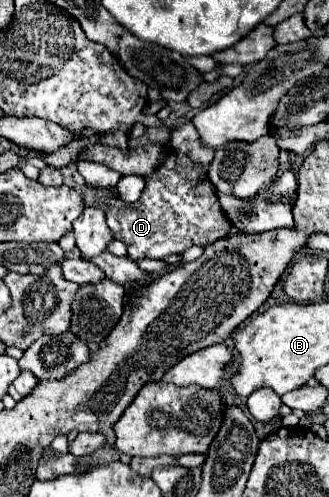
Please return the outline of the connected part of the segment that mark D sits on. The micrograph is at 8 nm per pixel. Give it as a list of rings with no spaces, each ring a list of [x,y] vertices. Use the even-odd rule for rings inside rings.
[[[165,143],[165,157],[161,165],[145,179],[145,189],[137,203],[131,207],[111,207],[107,211],[107,225],[113,239],[127,245],[127,257],[137,259],[163,259],[169,255],[181,255],[191,245],[209,245],[223,239],[231,231],[231,223],[219,207],[215,185],[207,179],[203,165],[193,163],[185,153],[175,151]]]

